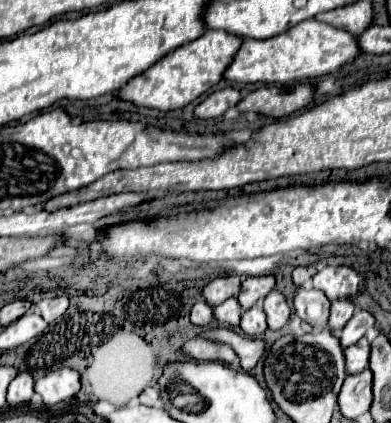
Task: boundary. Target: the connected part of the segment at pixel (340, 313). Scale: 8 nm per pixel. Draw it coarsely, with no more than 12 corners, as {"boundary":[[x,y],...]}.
{"boundary":[[351,300],[331,302],[329,328],[341,330],[353,316]]}

